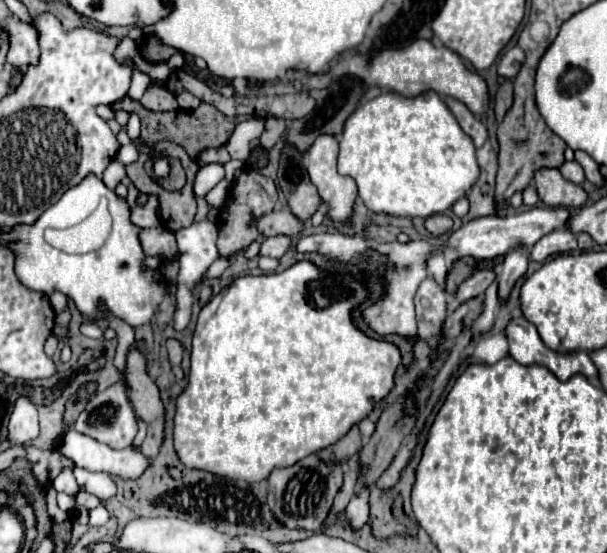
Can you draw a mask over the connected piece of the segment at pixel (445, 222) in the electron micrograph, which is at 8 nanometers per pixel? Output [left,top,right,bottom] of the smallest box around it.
[426,214,452,236]

